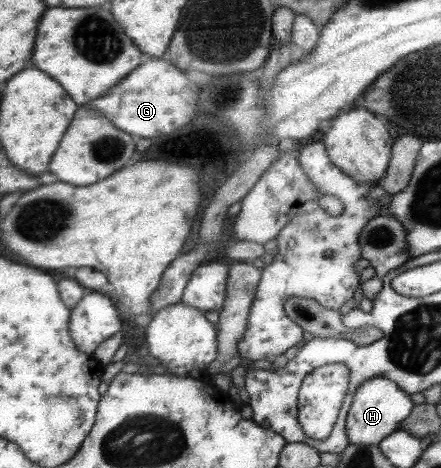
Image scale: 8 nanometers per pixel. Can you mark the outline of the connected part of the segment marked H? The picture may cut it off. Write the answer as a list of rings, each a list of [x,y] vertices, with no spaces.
[[[374,377],[364,381],[355,394],[351,410],[347,416],[347,435],[352,445],[379,445],[386,437],[392,436],[400,428],[400,423],[413,412],[414,402],[407,391],[386,377]]]

